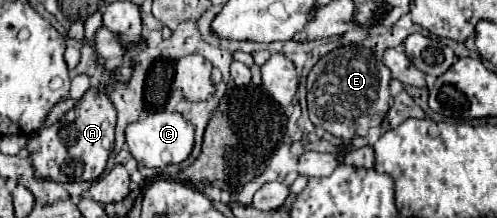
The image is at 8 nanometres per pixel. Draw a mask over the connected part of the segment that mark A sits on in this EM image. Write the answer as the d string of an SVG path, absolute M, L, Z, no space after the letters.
M100 88L86 90L86 94L78 100L78 106L60 122L28 136L26 148L30 146L34 176L56 182L96 180L104 172L108 156L114 148L114 126L116 110L110 98Z

